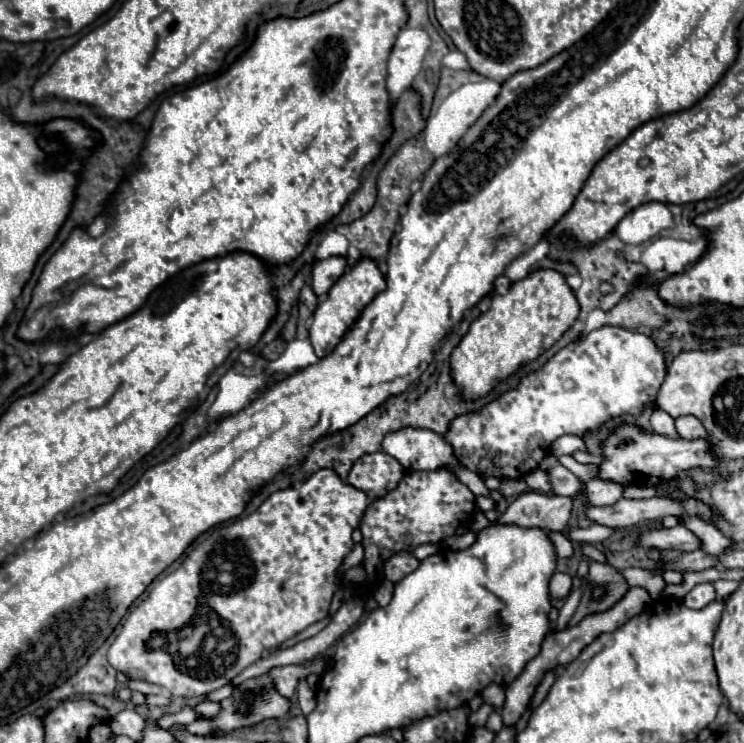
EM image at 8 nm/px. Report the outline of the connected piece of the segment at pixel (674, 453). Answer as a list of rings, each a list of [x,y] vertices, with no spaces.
[[[622,423],[602,443],[604,461],[598,465],[598,477],[620,485],[648,485],[656,487],[660,481],[668,481],[688,471],[690,467],[714,467],[718,461],[710,449],[710,441],[704,439],[674,439],[646,431],[638,425]]]

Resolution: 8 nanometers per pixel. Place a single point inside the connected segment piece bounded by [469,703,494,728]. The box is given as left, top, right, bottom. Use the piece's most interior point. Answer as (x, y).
(477, 719)

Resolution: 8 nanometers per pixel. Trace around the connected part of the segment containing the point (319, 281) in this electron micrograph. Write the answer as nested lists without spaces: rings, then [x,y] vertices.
[[[330,257],[326,261],[316,261],[312,269],[312,289],[316,295],[324,295],[330,287],[344,275],[348,267],[346,257]]]

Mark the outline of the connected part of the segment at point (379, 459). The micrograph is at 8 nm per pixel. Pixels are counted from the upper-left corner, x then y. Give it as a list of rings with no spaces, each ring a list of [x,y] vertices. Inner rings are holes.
[[[376,451],[372,455],[362,455],[354,463],[348,473],[348,483],[364,491],[370,499],[380,499],[380,495],[396,489],[396,483],[400,483],[402,477],[404,467],[400,467],[392,455]]]

